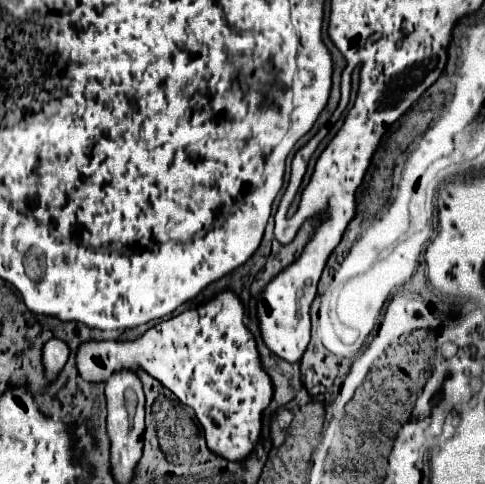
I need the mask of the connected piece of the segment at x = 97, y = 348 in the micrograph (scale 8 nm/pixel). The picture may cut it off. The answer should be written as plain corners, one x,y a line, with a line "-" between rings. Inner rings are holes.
233,290
217,292
209,302
185,310
133,342
87,342
77,352
77,368
87,382
105,382
117,368
145,368
153,378
193,408
211,452
241,462
255,450
261,418
273,400
273,384
263,368
255,336
243,324
245,308

